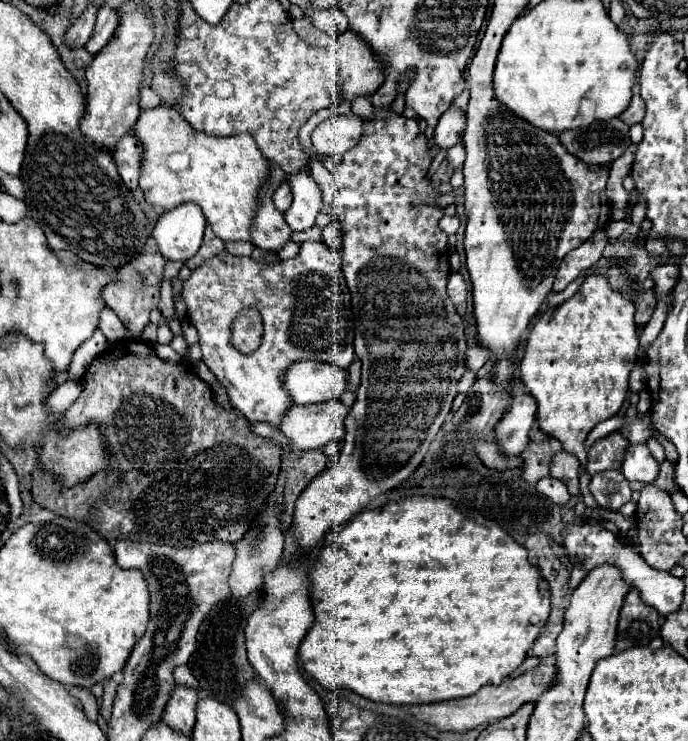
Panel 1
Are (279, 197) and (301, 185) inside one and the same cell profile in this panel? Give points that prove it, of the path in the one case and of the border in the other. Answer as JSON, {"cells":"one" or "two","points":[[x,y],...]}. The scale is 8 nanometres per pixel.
{"cells":"two","points":[[284,213],[290,208],[293,200],[291,186],[290,183],[287,183],[287,179]]}

